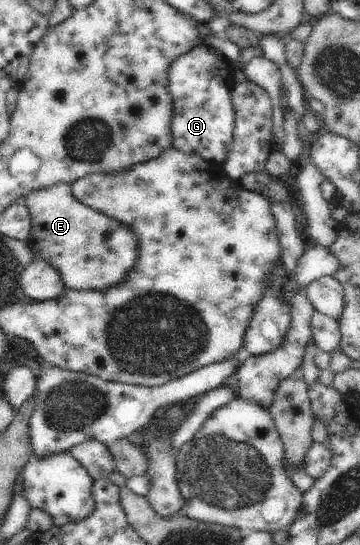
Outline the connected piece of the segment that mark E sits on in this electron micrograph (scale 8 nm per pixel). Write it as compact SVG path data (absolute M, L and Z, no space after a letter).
M56 184L30 192L24 202L30 216L32 216L32 236L28 238L30 249L36 258L50 262L60 276L66 289L76 290L106 290L110 286L118 286L128 279L128 274L136 266L138 260L138 238L134 230L126 224L121 224L118 220L85 206L74 198L70 184Z

